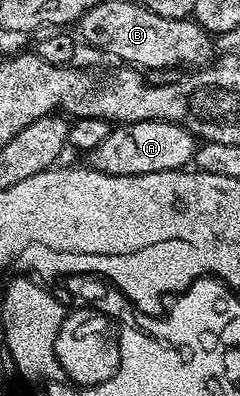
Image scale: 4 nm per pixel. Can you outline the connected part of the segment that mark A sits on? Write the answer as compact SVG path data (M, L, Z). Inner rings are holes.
M126 122L114 125L107 140L99 148L88 151L87 162L92 169L111 176L143 176L188 167L198 145L190 130L174 122Z

